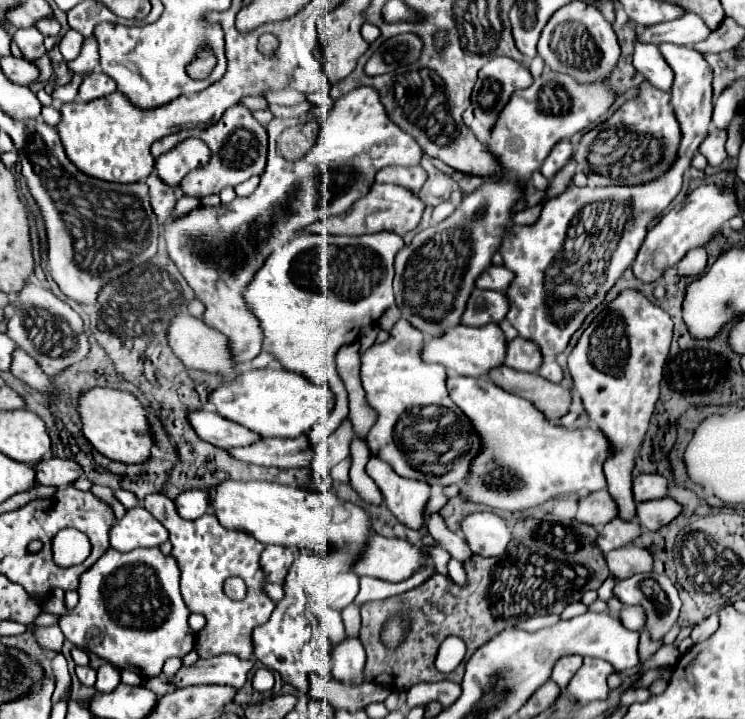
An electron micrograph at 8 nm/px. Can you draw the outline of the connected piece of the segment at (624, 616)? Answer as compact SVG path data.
M624 606L620 610L620 622L628 630L642 630L642 620L644 620L644 612L638 606Z

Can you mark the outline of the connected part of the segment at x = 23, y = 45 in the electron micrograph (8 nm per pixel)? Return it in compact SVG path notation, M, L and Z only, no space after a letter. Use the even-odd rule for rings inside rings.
M20 28L14 34L14 42L22 50L22 58L30 60L30 62L34 62L46 54L42 40L44 40L44 36L36 28Z

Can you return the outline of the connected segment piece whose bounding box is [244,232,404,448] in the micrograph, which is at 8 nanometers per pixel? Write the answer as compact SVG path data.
M392 232L362 236L300 234L274 250L244 290L244 302L262 326L262 350L280 360L286 370L298 372L314 384L326 382L334 392L334 412L308 434L312 448L324 442L348 416L348 396L336 372L334 356L340 346L358 340L362 326L376 324L394 304L392 262L402 246L402 238Z

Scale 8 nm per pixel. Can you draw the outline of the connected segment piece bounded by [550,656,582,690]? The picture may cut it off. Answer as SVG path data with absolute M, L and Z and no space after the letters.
M564 656L564 658L556 660L552 674L550 674L550 680L554 680L564 690L580 664L582 664L582 656Z

